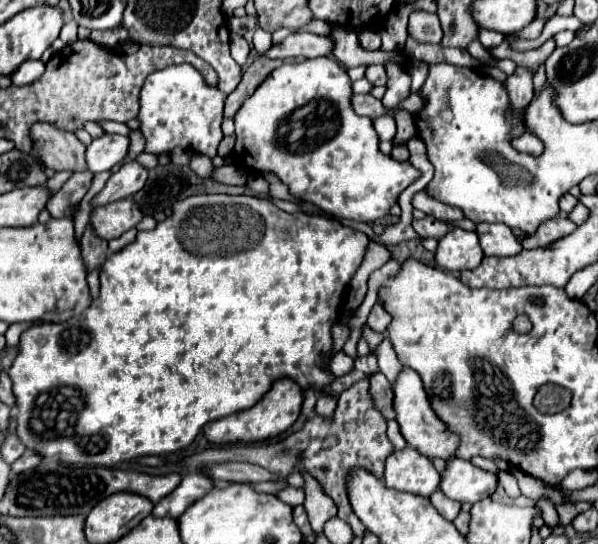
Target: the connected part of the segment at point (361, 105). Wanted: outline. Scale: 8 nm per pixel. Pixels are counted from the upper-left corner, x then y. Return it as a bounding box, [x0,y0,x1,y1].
[351,93,393,119]

